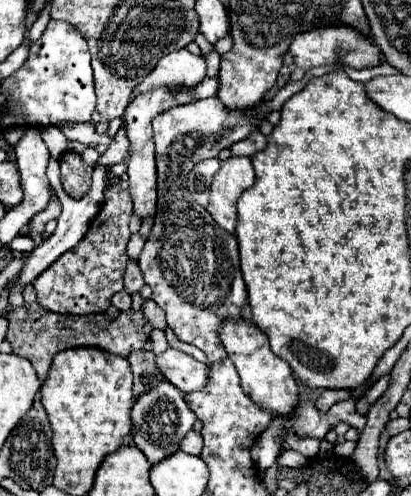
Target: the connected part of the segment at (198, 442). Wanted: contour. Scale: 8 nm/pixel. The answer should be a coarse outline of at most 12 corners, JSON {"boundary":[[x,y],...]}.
{"boundary":[[197,431],[185,435],[179,449],[201,455],[203,437]]}

